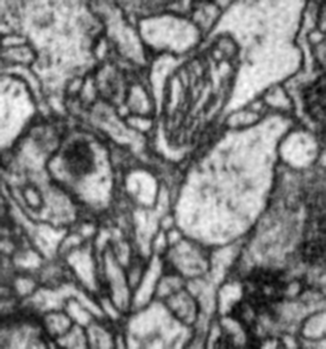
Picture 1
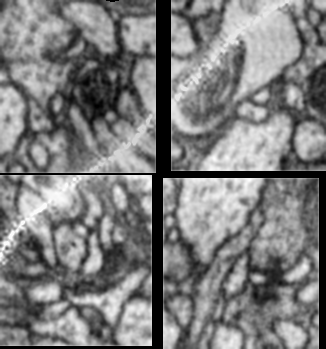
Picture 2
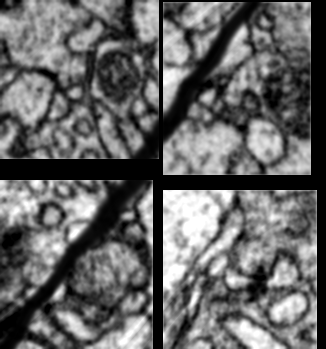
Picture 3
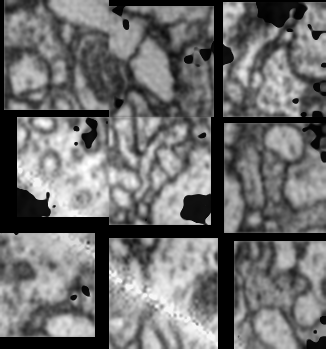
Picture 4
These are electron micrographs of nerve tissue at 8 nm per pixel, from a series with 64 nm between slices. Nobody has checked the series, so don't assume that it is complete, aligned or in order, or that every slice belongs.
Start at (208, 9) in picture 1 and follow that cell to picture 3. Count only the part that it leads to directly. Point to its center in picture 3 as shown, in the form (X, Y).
(203, 44)

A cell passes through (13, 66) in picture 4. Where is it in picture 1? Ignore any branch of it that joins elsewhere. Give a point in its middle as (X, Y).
(0, 109)

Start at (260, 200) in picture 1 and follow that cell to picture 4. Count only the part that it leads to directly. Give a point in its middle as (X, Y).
(189, 297)

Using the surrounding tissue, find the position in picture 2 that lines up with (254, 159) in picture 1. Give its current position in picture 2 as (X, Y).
(269, 149)

